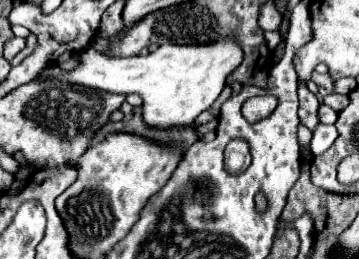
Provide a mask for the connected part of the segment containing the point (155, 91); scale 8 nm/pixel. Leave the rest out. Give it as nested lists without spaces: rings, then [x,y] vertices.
[[[228,38],[208,46],[176,46],[162,44],[150,54],[138,54],[130,58],[108,56],[92,46],[80,52],[74,70],[64,70],[60,66],[42,68],[36,76],[38,80],[60,80],[68,84],[80,84],[94,90],[104,90],[110,94],[138,94],[142,96],[142,115],[150,128],[188,128],[194,124],[200,112],[204,112],[222,92],[228,74],[242,62],[240,46]]]

